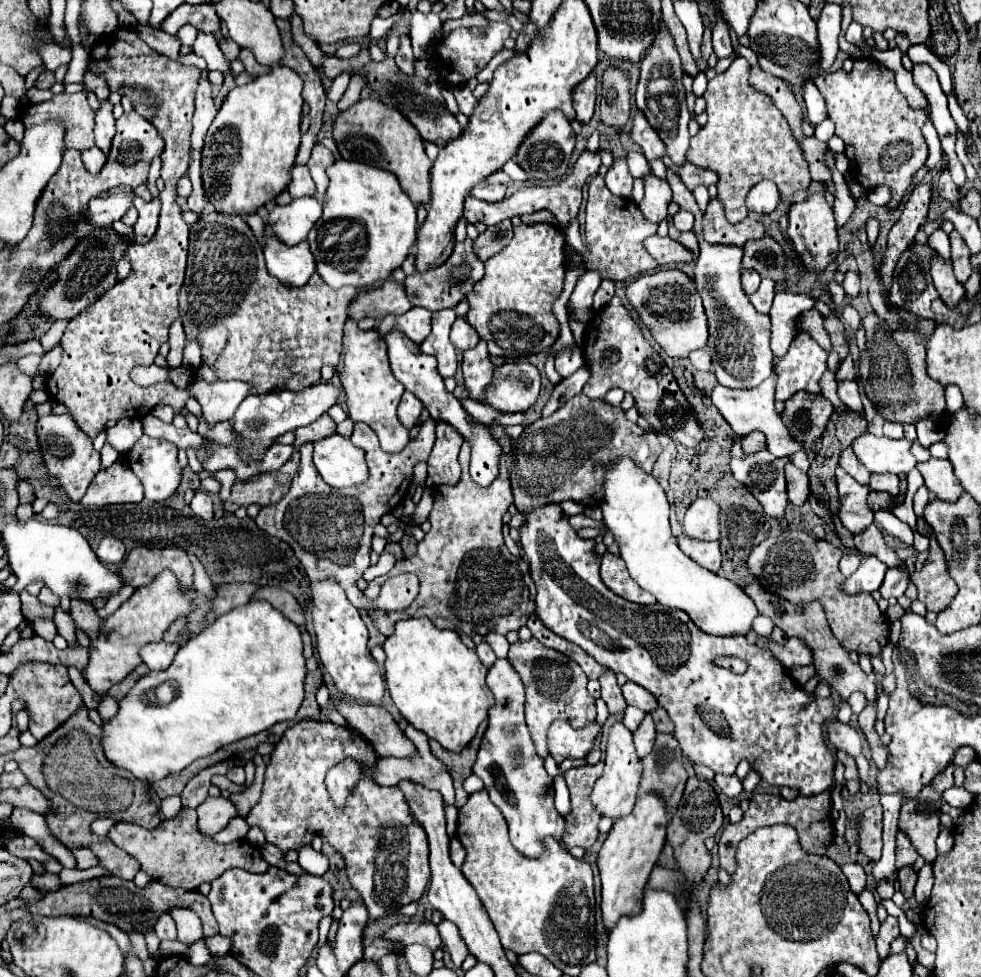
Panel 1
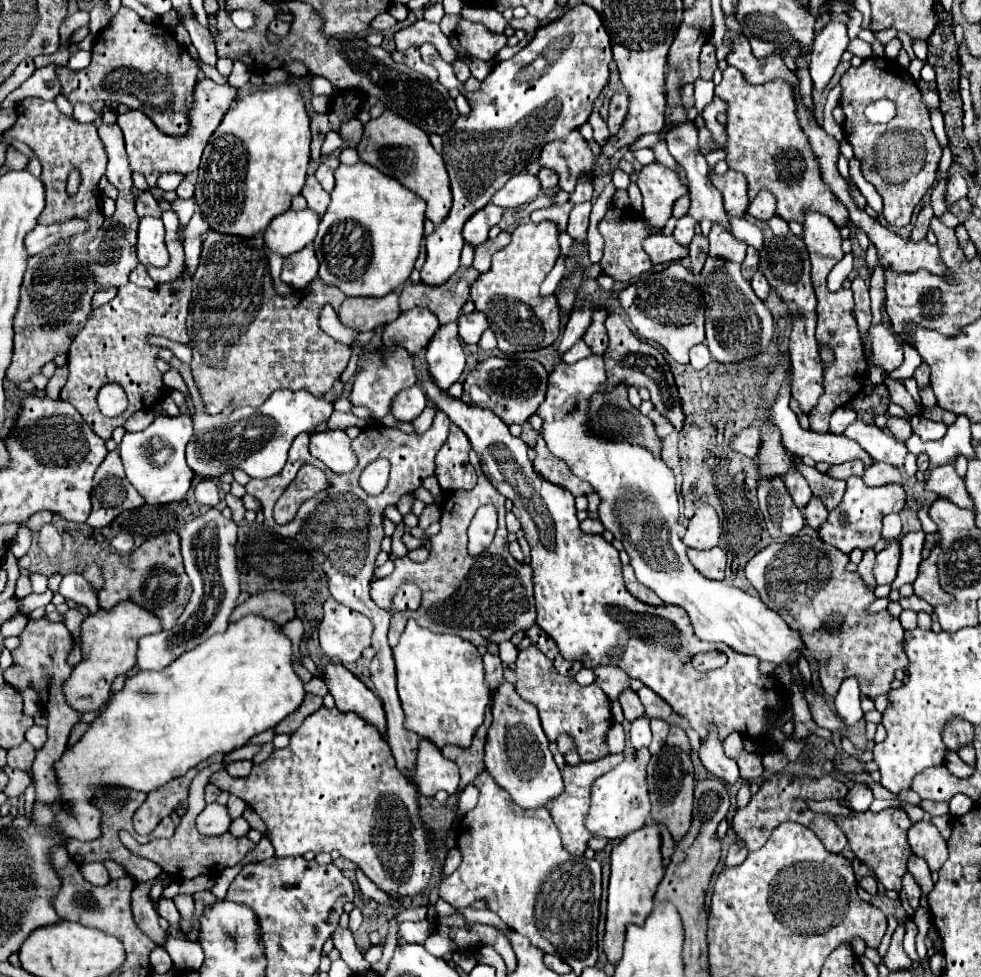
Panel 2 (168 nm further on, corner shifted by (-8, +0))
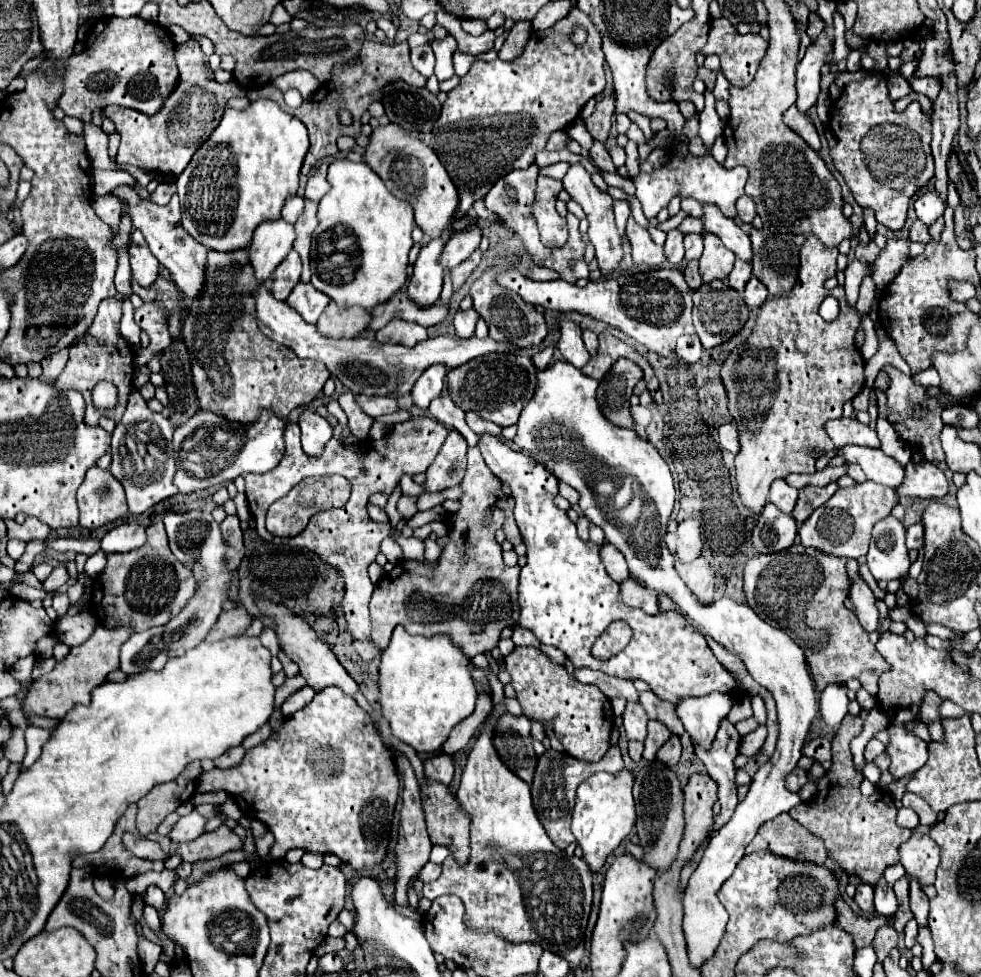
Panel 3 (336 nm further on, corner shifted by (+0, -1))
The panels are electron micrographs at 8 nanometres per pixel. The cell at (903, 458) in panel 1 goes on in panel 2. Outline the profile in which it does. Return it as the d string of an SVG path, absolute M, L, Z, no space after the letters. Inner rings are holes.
M853 421L845 435L857 441L875 463L889 463L893 467L901 467L907 457L907 447L903 441L897 441L891 433L883 433L877 425L869 425L863 421Z

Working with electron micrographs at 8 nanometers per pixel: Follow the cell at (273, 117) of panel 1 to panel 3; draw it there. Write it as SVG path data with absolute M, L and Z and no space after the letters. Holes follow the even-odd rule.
M261 98L251 102L245 110L227 108L219 126L209 140L193 154L189 166L177 176L175 188L181 200L181 226L199 244L209 250L233 252L251 244L255 228L265 220L277 220L281 208L289 196L297 194L299 170L309 148L309 136L305 126L283 112L277 102Z

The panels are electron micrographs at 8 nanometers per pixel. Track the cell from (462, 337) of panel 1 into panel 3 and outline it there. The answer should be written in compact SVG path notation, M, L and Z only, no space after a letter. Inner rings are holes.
M471 308L471 310L457 310L455 314L455 330L457 330L457 336L459 338L469 338L469 334L475 332L475 322L477 322L479 314Z

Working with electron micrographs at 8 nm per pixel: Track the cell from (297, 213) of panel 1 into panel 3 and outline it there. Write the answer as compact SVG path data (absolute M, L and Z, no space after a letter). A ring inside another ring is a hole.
M267 220L257 226L253 242L249 246L249 262L253 264L255 278L263 284L281 260L291 252L295 240L293 224L285 220Z

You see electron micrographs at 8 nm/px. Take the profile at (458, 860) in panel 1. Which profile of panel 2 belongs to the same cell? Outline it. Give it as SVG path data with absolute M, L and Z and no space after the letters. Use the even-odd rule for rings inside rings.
M453 847L453 849L447 853L445 865L443 865L443 873L445 873L445 875L451 875L459 865L461 865L461 851L459 851L457 847Z

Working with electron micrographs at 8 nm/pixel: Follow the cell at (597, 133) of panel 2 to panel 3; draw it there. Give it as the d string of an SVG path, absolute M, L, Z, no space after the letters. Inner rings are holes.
M595 142L595 144L593 144L593 148L591 148L589 156L591 156L593 164L595 164L601 172L611 172L611 174L615 174L615 172L617 172L615 164L613 164L613 162L611 162L611 158L609 158L609 152L605 150L605 146L603 146L601 142Z

